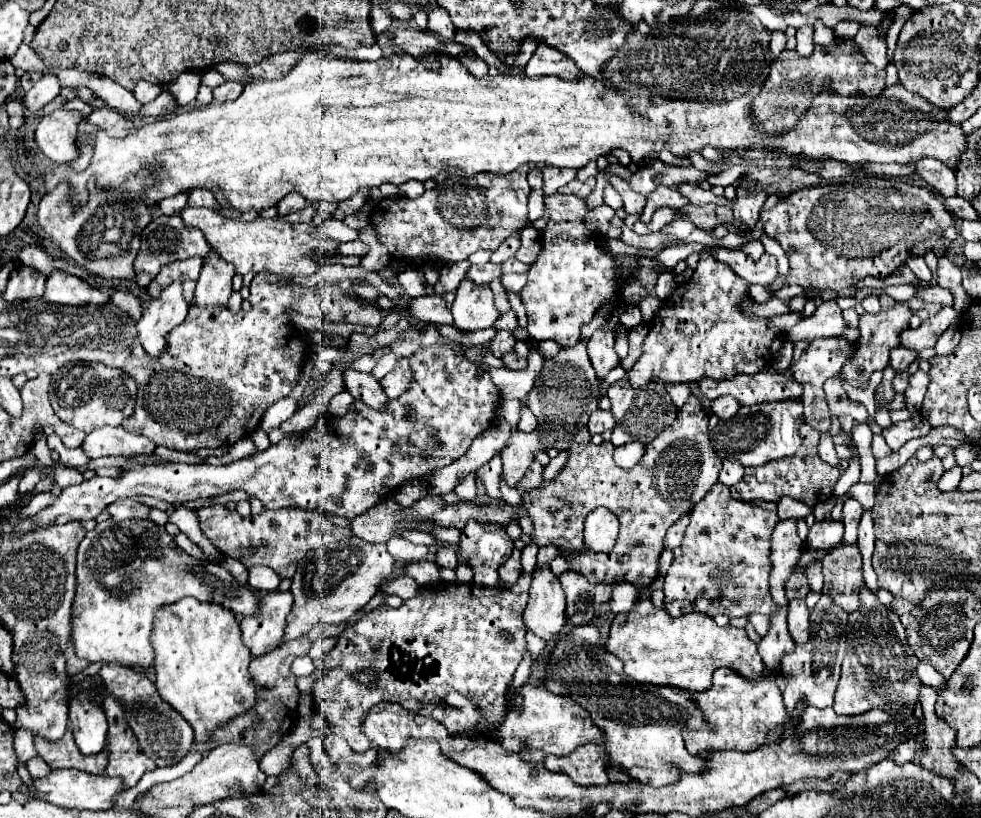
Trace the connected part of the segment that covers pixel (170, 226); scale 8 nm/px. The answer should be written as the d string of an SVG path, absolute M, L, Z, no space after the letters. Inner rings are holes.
M158 216L154 218L142 232L142 248L138 252L138 258L134 262L134 270L136 270L136 284L138 286L148 286L160 272L160 268L164 268L166 264L174 262L174 260L186 260L192 256L200 256L206 258L210 252L210 244L206 242L204 234L198 228L190 228L184 224L184 220L180 216Z

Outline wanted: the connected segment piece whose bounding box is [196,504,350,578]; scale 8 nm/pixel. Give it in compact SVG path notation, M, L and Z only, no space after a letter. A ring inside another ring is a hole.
M222 504L202 506L196 510L202 534L226 556L240 560L246 568L268 566L280 578L292 578L296 564L306 556L306 552L338 542L350 534L348 528L340 528L330 520L306 512L306 510L262 510L258 516L240 516L236 510L228 510Z

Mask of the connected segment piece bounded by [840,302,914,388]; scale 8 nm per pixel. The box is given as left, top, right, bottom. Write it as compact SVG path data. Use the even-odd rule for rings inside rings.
M900 302L892 310L880 310L878 314L868 314L868 312L860 314L860 324L858 324L860 338L858 338L854 354L850 356L850 360L846 360L840 376L846 378L852 386L858 386L858 388L866 386L872 372L886 368L888 354L894 346L900 346L900 332L904 328L908 328L908 322L910 322L912 314L914 312L906 304L900 304Z

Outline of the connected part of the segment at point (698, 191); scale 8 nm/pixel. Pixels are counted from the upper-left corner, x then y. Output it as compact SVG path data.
M680 184L678 190L682 190L686 194L686 198L690 200L690 204L694 204L694 206L706 206L708 202L714 202L714 204L732 204L724 196L716 196L714 192L704 190L698 184Z

